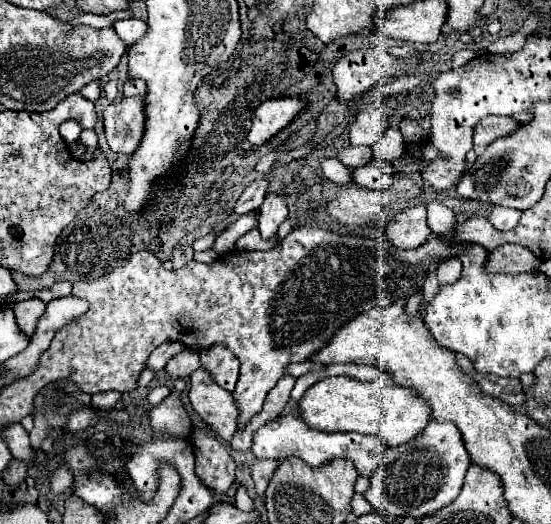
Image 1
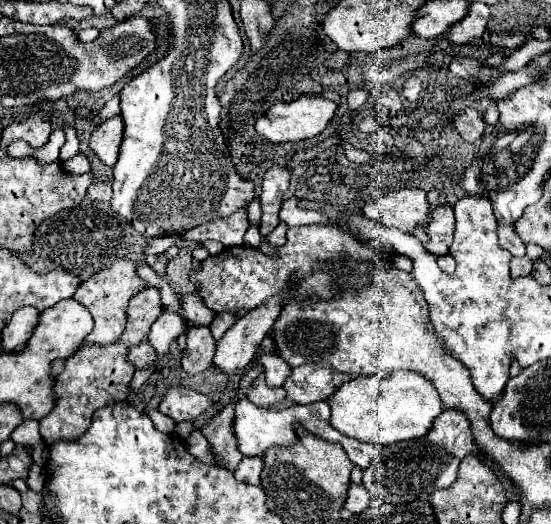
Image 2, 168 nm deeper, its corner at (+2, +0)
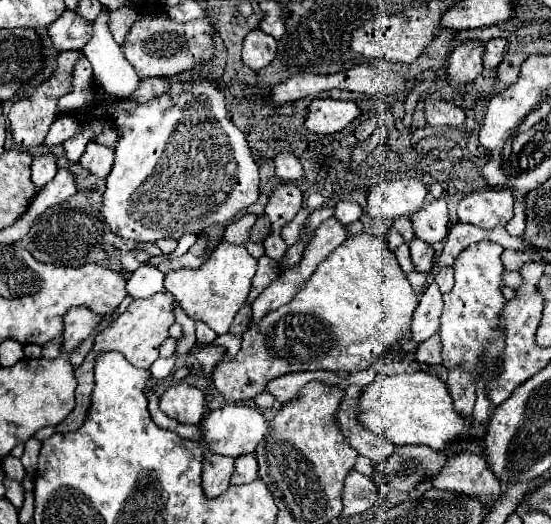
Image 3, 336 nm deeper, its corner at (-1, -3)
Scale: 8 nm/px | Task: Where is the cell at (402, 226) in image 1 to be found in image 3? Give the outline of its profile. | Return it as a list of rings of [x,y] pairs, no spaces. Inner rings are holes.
[[[415,177],[387,179],[373,187],[369,195],[369,213],[387,221],[397,217],[409,217],[413,211],[423,207],[427,187]]]

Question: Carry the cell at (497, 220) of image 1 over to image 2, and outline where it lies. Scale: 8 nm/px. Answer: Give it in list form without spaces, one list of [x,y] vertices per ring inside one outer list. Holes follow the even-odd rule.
[[[498,222],[496,234],[498,234],[500,246],[504,246],[512,256],[524,256],[524,242],[516,236],[512,224],[500,224]]]

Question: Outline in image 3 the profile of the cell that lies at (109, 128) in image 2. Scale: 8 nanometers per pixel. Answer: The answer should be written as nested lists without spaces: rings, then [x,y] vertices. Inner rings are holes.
[[[89,143],[85,153],[81,155],[79,163],[91,171],[95,177],[105,179],[111,173],[111,163],[113,163],[113,149],[107,147],[99,147],[97,143]]]

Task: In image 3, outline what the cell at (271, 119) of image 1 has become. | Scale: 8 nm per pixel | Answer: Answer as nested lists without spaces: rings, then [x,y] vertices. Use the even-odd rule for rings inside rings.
[[[325,97],[325,99],[315,99],[309,105],[309,115],[305,125],[313,133],[327,135],[327,133],[341,131],[359,115],[361,115],[361,107],[355,101],[337,101]]]

